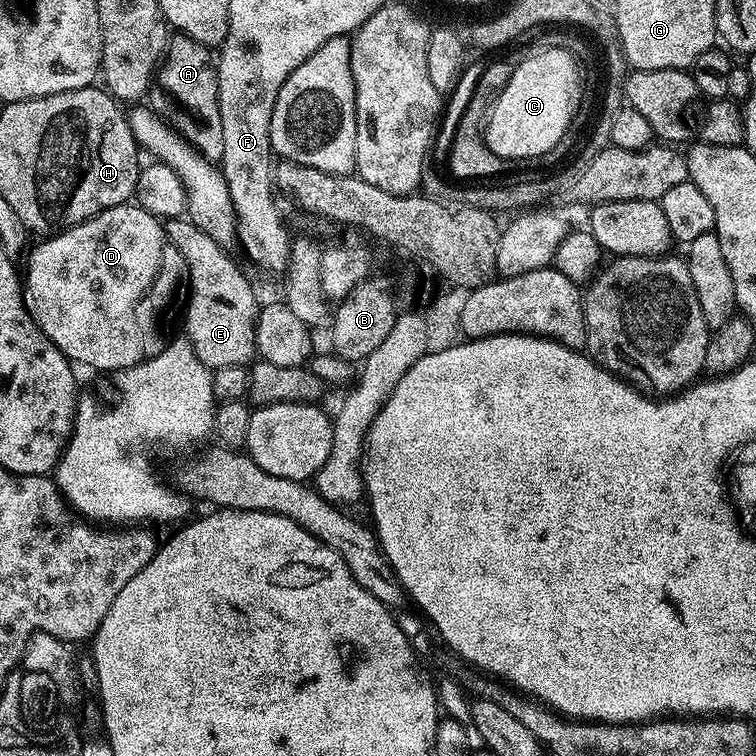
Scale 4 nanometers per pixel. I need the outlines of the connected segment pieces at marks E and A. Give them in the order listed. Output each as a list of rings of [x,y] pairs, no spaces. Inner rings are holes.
[[[172,218],[164,224],[164,233],[168,240],[182,254],[184,267],[186,269],[186,284],[192,289],[188,292],[188,313],[184,316],[183,331],[188,341],[194,346],[194,354],[210,370],[222,366],[247,365],[256,356],[256,292],[248,281],[248,276],[228,257],[229,252],[223,245],[220,245],[206,234],[206,230],[198,230],[194,222],[187,218]]]
[[[179,34],[171,37],[166,55],[158,68],[158,84],[161,84],[188,112],[176,112],[170,123],[192,147],[210,161],[222,158],[222,110],[218,102],[218,74],[213,53],[205,44],[194,42]]]

